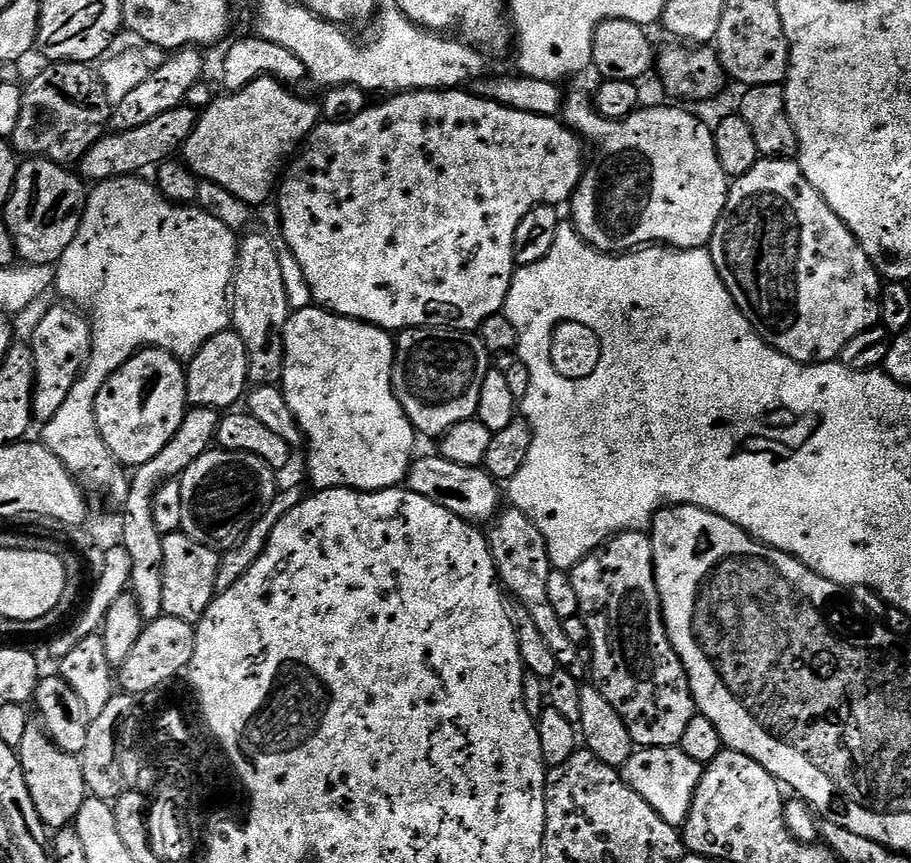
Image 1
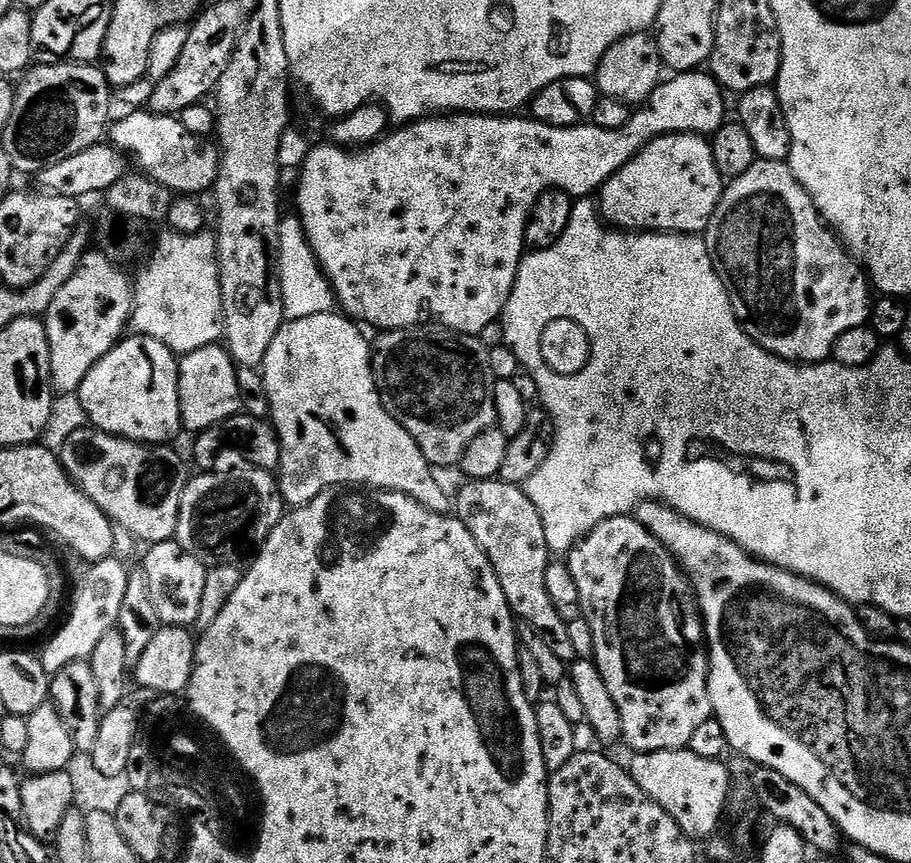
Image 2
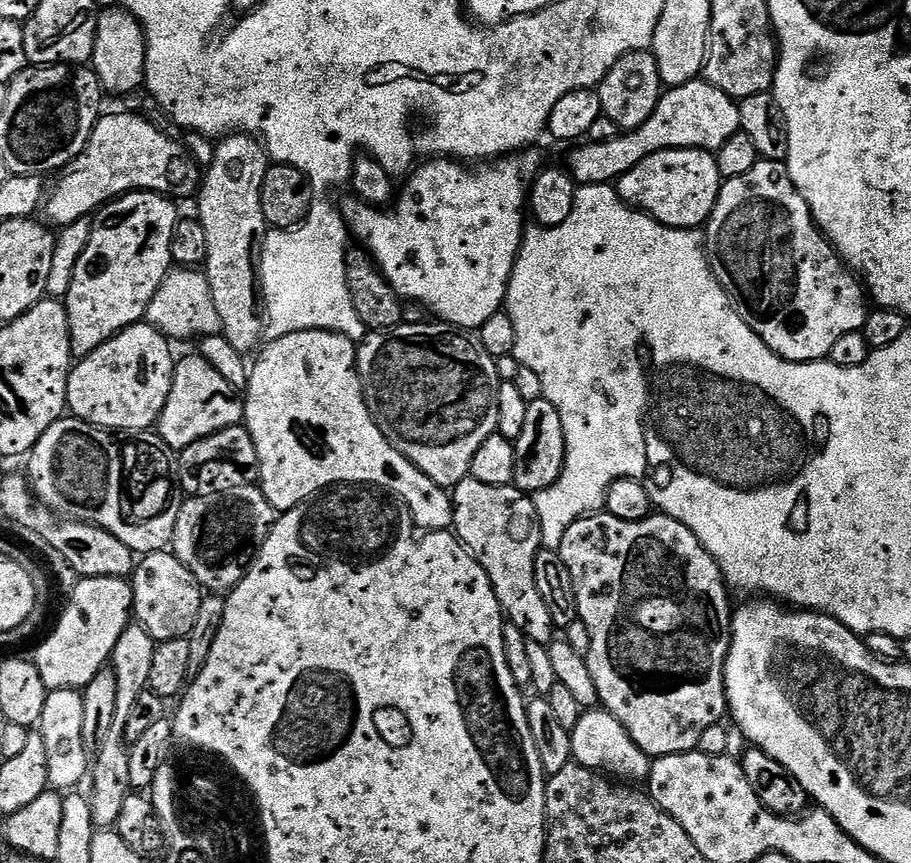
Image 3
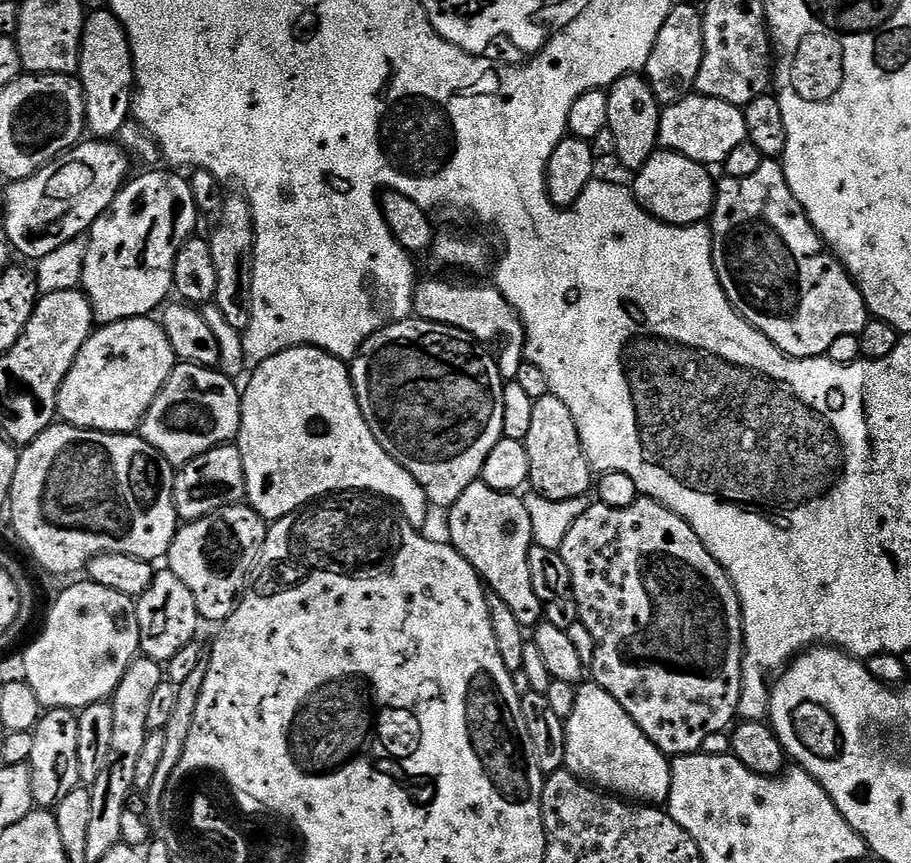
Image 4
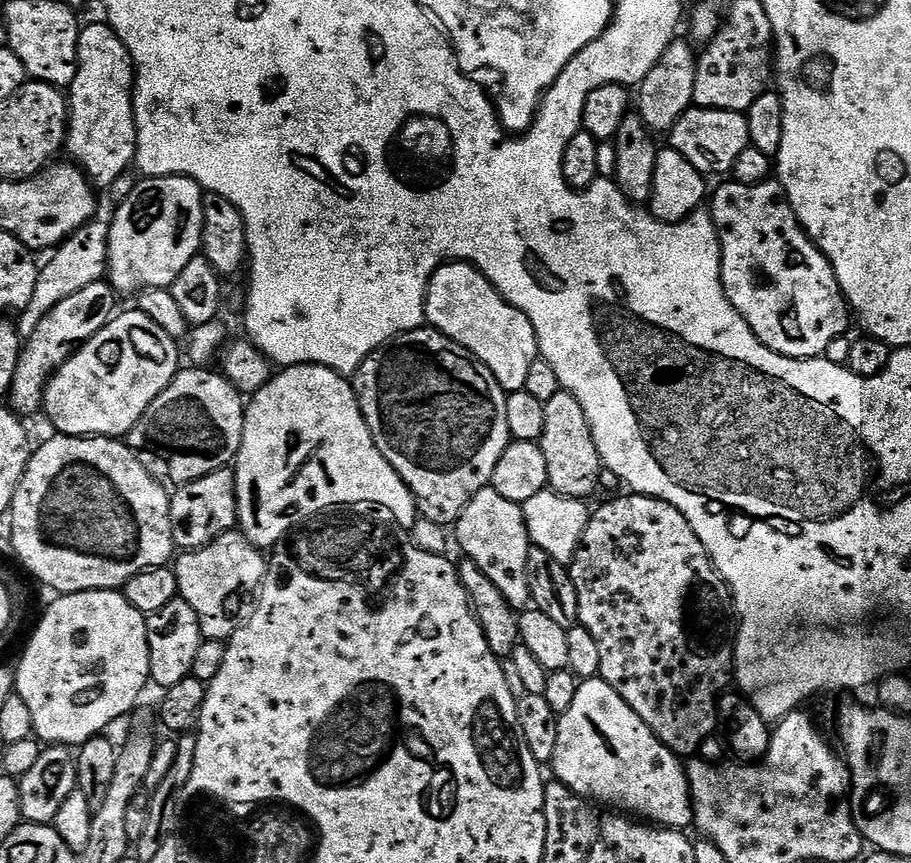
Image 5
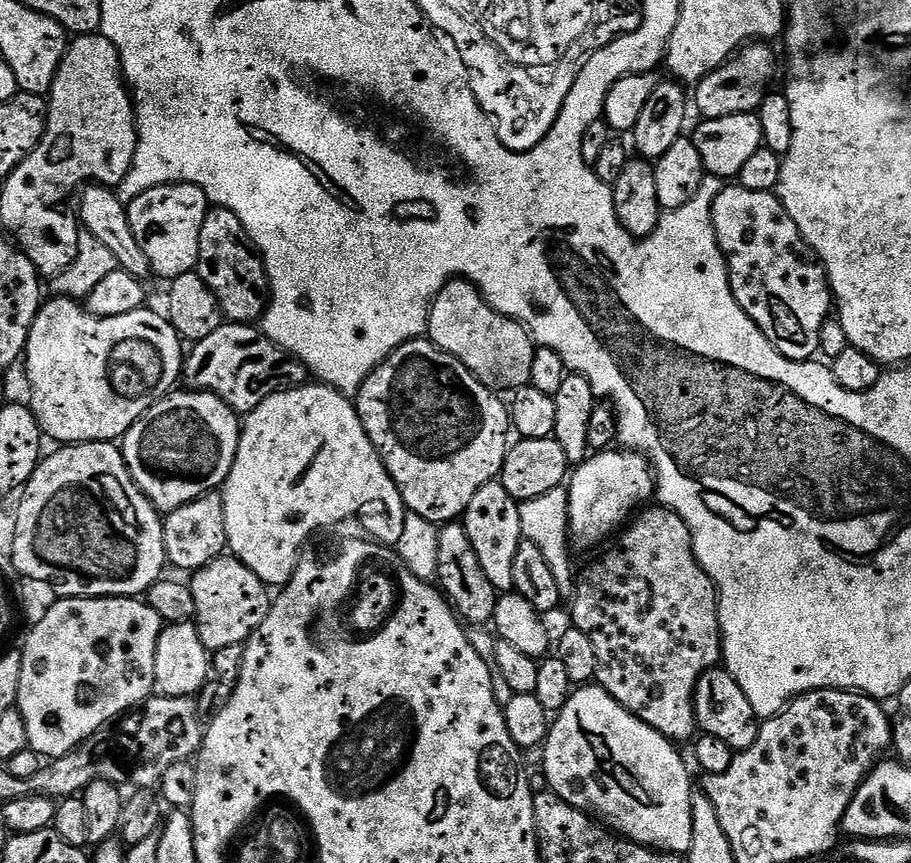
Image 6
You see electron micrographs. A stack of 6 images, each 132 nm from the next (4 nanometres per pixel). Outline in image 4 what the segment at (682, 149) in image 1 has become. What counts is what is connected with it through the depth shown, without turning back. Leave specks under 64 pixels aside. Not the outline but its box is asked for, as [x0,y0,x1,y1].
[630,150,717,228]

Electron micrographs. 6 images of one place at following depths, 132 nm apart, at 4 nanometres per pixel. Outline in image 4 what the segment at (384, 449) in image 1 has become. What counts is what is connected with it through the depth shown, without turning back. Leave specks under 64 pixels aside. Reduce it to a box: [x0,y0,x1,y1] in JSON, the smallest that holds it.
[238,348,430,529]

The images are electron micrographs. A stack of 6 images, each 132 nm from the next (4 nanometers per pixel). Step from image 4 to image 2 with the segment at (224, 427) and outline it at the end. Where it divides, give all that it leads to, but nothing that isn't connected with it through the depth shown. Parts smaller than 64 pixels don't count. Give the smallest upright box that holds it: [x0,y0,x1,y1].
[180,343,241,434]

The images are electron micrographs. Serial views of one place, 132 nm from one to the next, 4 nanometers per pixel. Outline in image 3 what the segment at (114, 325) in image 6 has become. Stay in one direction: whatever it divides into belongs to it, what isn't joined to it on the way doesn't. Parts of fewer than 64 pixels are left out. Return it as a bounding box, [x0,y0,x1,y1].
[67,322,172,434]

